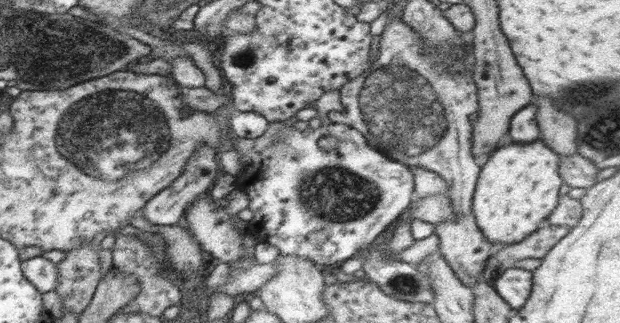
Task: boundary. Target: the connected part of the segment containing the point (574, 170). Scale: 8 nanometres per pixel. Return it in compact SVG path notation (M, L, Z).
M581 154L560 155L559 175L571 188L590 188L596 184L598 167Z

